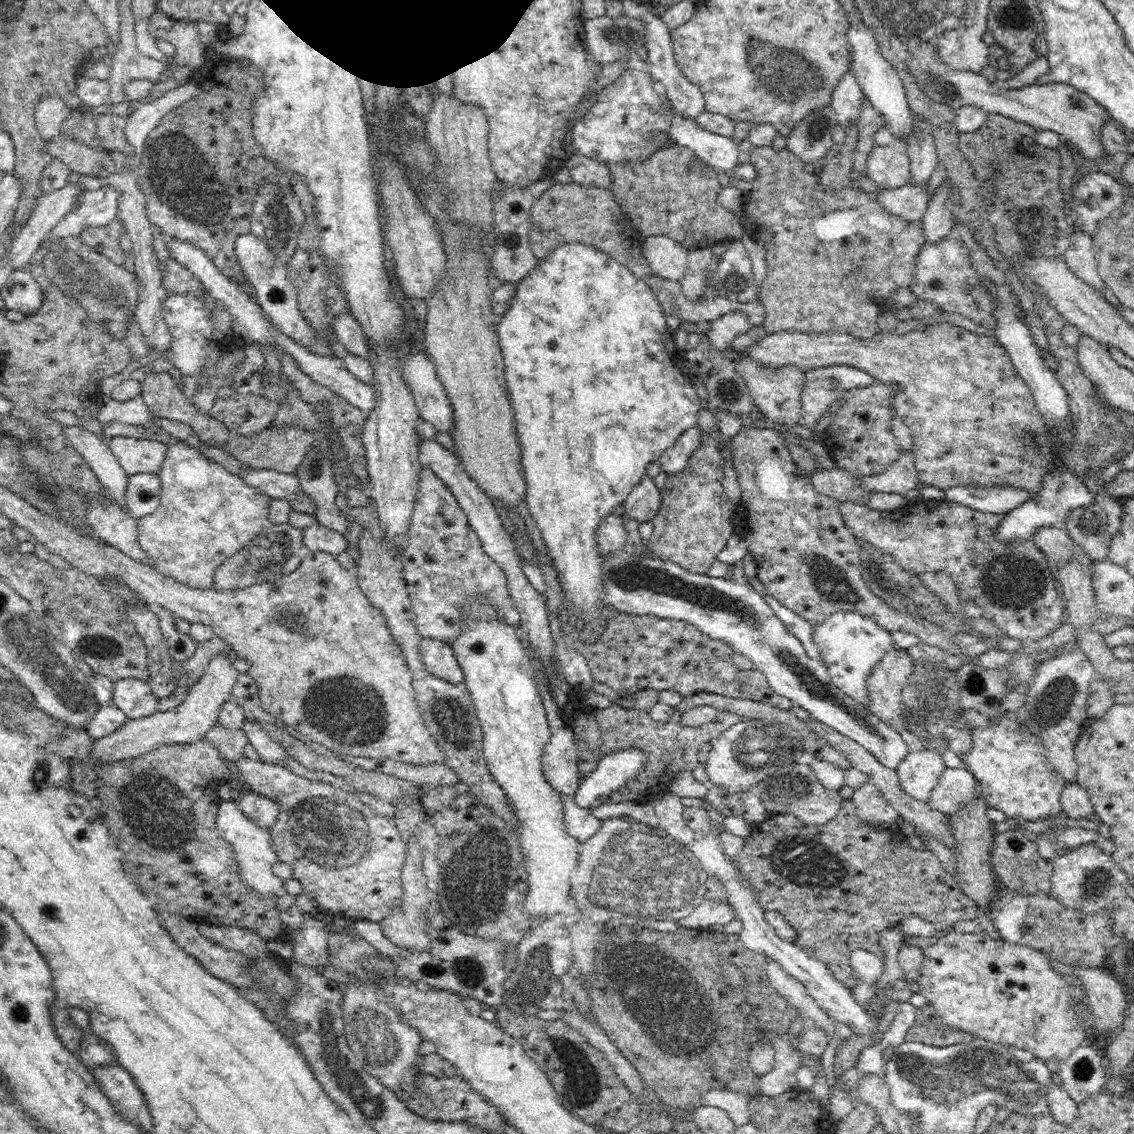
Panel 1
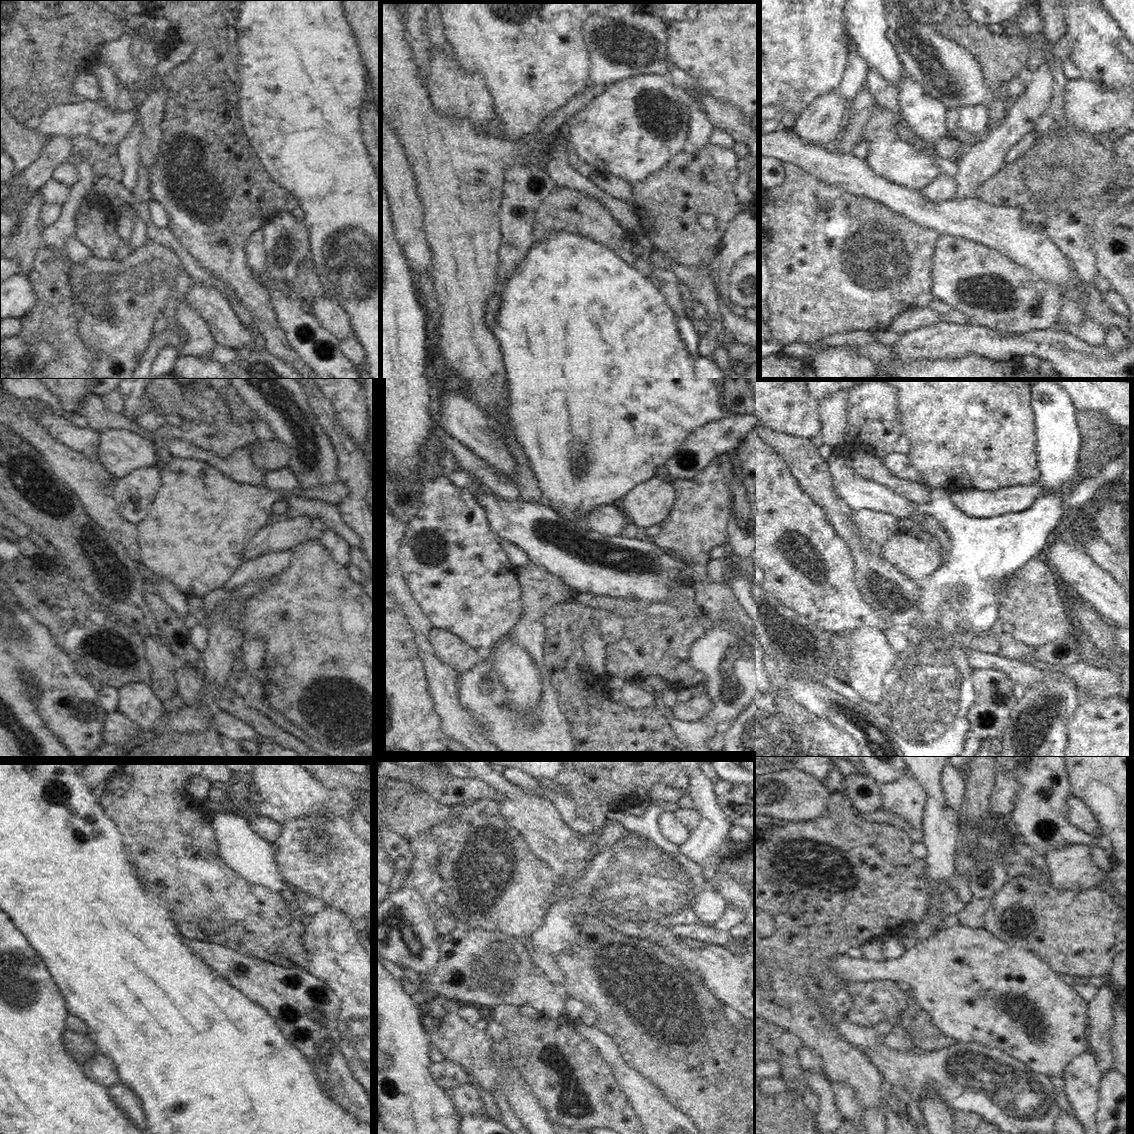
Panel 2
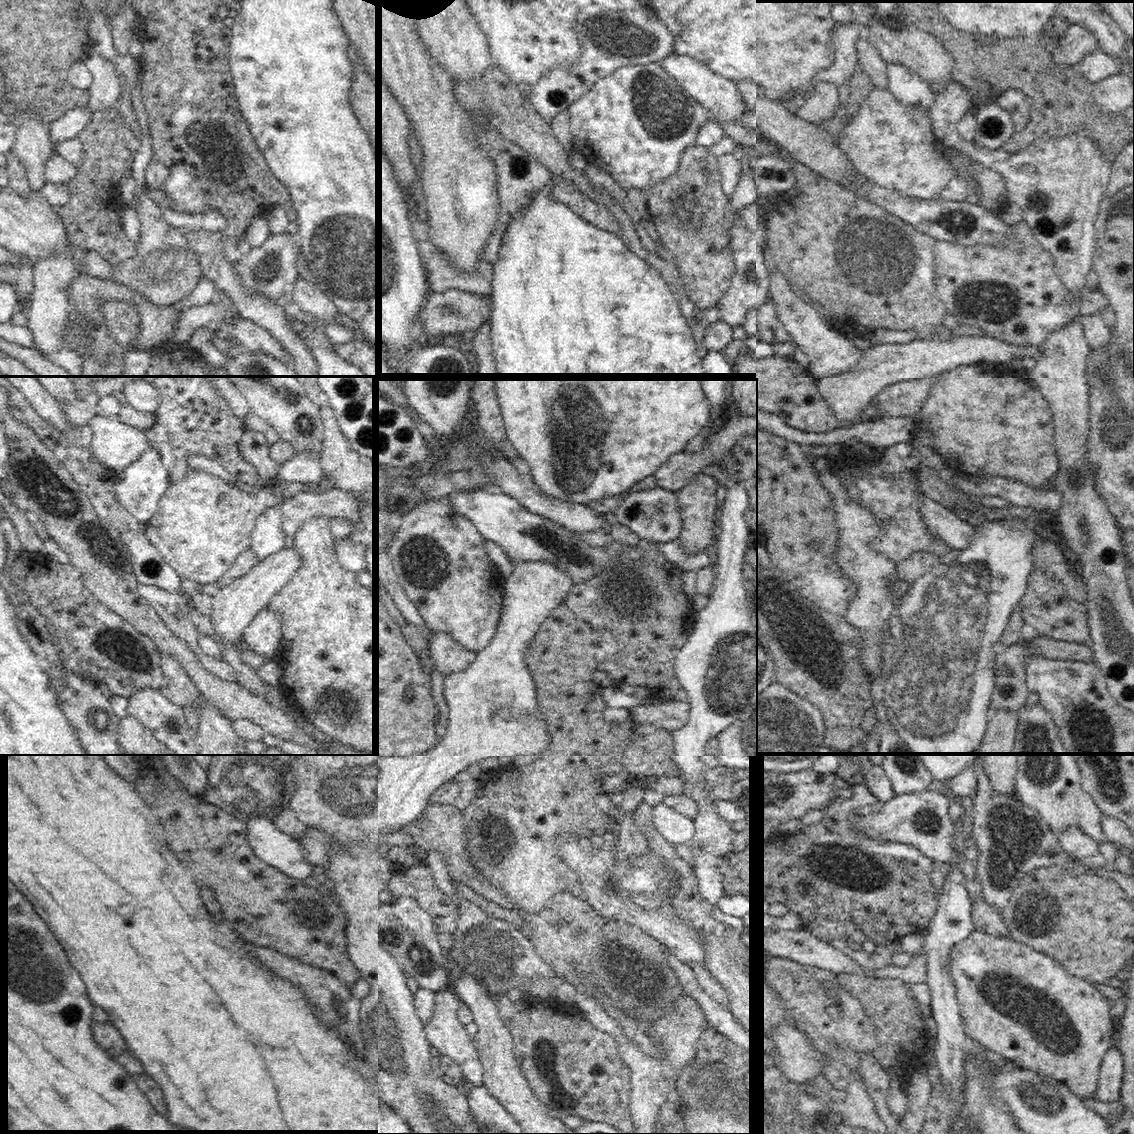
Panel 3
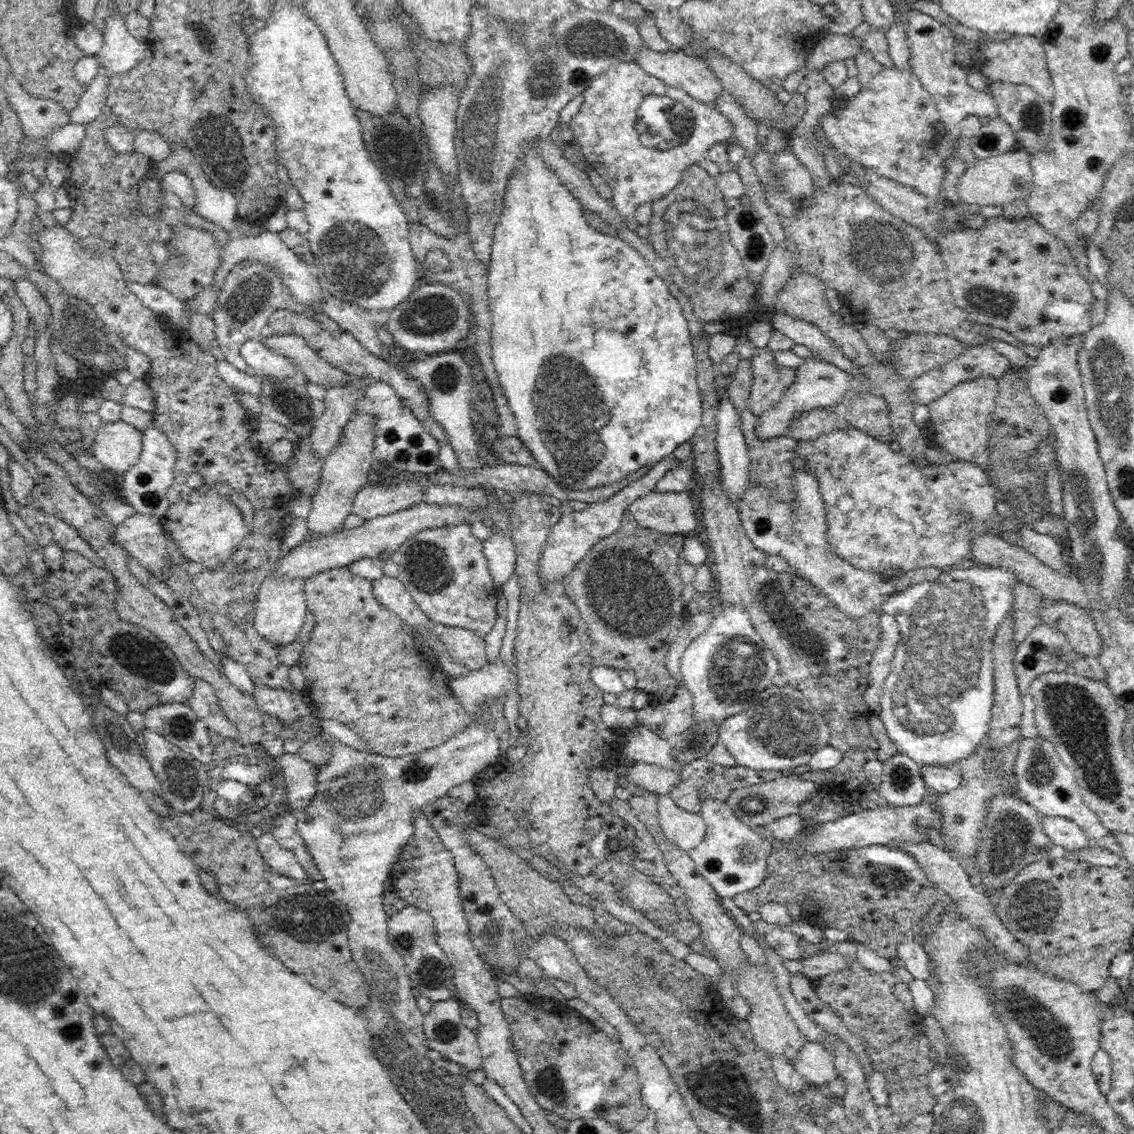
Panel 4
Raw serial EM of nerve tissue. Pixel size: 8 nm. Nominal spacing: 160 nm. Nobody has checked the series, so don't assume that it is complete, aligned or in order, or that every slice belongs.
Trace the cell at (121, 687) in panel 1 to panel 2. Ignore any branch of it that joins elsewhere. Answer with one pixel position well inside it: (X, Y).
(138, 701)

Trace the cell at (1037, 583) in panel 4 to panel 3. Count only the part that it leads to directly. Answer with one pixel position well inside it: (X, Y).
(958, 534)

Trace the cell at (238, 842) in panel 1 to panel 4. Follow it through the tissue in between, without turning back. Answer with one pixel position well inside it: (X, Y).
(283, 861)

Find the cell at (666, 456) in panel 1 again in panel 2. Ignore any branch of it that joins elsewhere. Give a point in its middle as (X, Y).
(701, 448)

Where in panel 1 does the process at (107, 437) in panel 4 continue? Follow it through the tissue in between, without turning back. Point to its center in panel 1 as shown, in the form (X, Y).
(136, 456)

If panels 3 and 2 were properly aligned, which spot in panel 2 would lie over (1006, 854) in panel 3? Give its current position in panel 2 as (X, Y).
(990, 856)

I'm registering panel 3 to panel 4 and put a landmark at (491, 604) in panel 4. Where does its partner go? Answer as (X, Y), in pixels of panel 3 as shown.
(491, 606)

